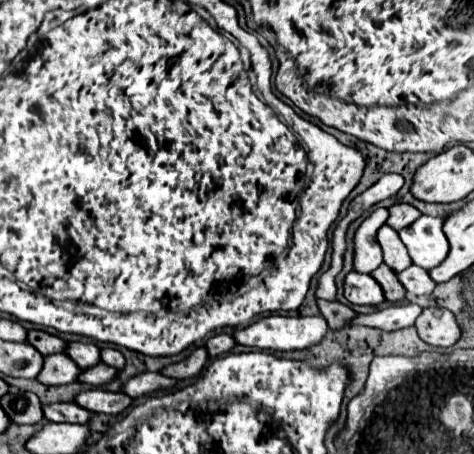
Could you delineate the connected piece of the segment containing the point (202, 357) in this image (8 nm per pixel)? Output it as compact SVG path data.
M196 348L188 358L176 362L176 364L170 364L166 368L160 370L160 374L168 376L168 378L174 378L174 380L184 380L184 378L192 378L192 376L198 376L202 372L202 368L206 366L208 362L208 354L206 354L206 348Z

